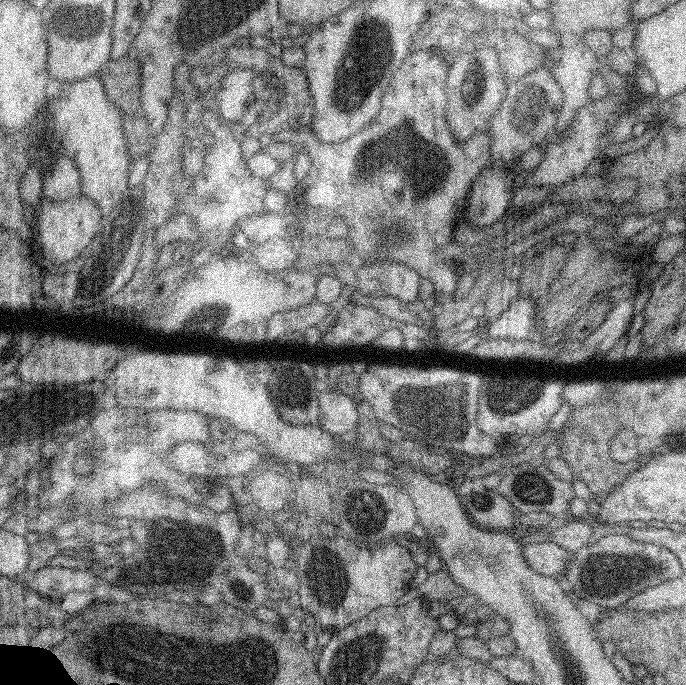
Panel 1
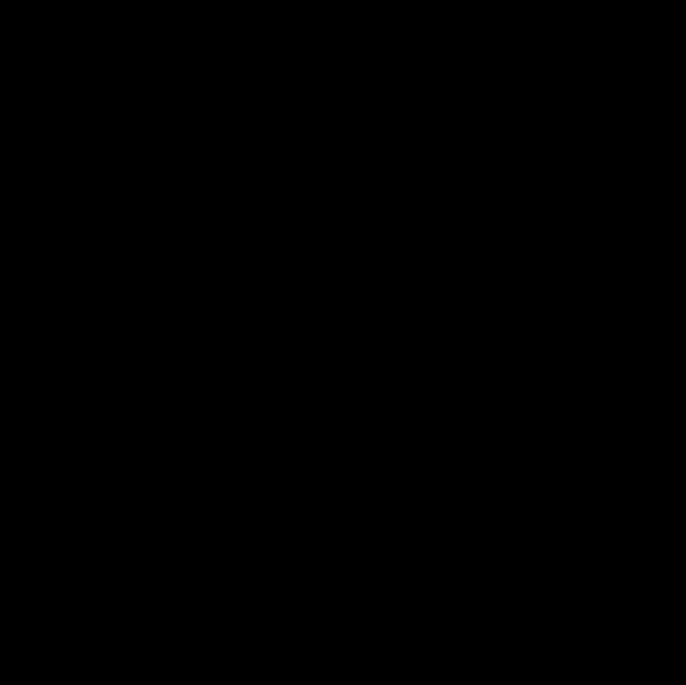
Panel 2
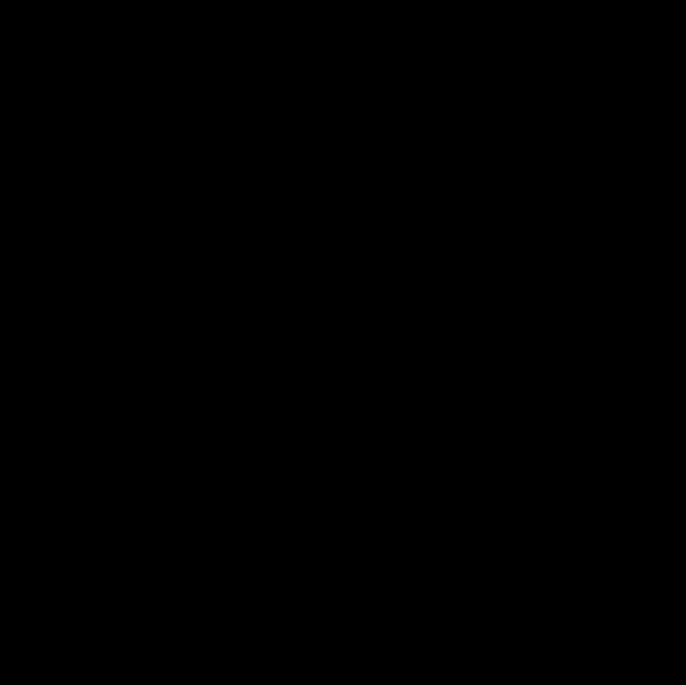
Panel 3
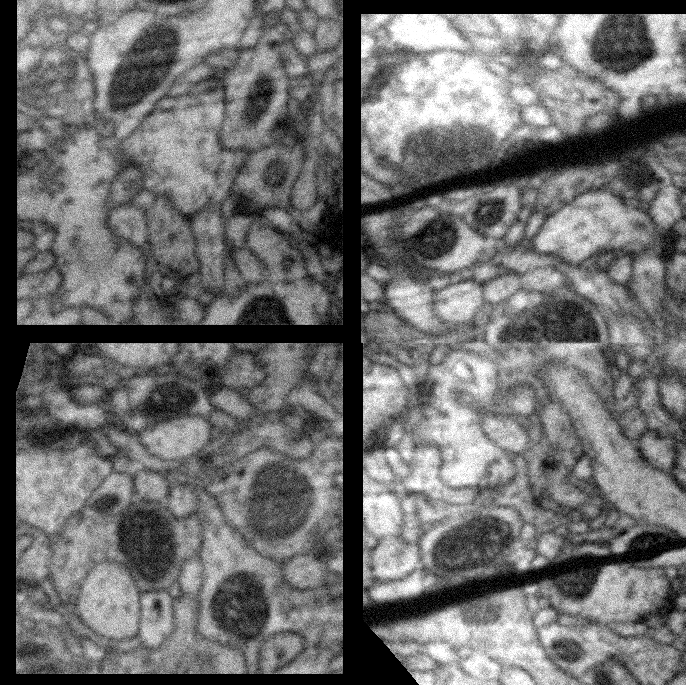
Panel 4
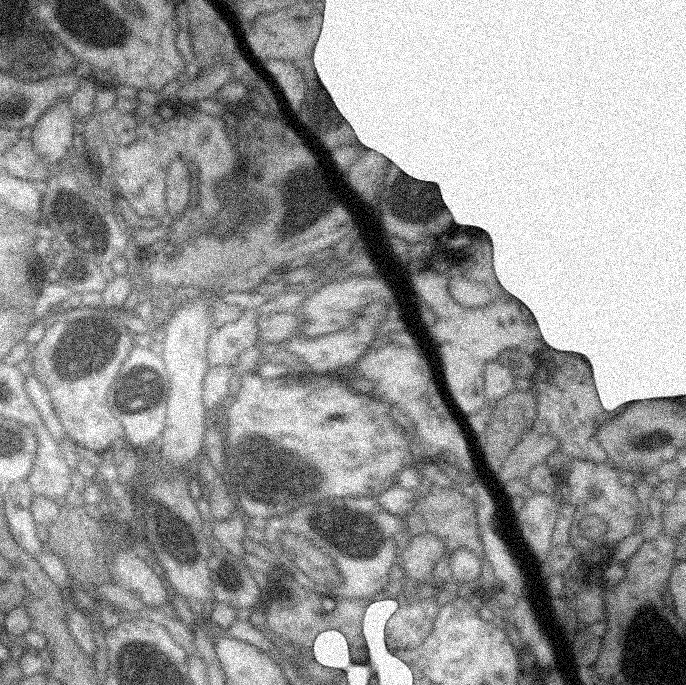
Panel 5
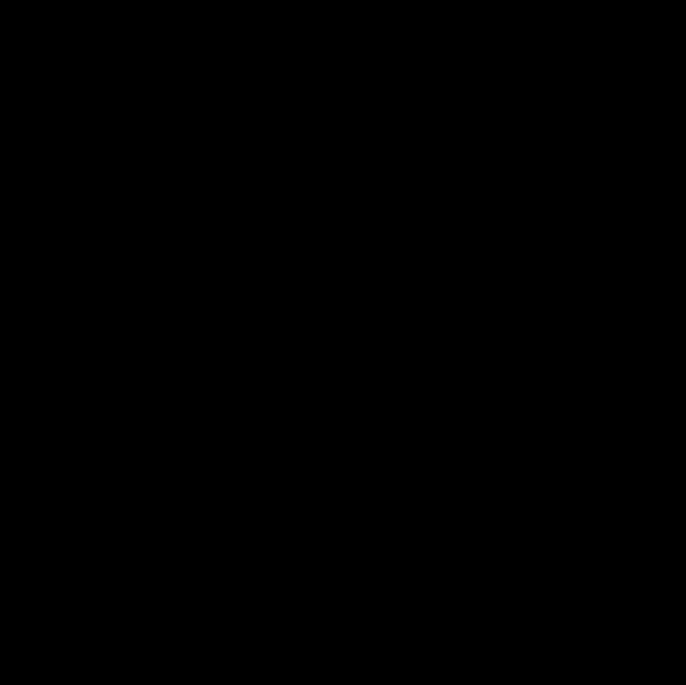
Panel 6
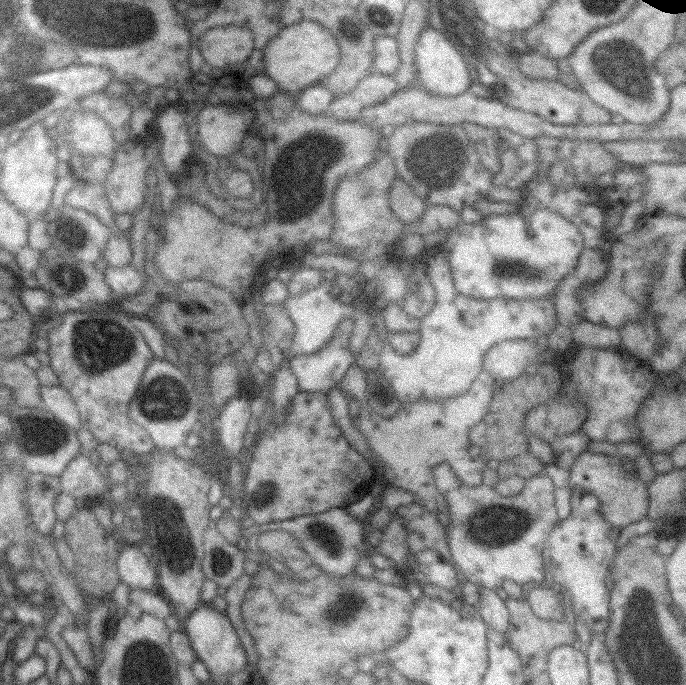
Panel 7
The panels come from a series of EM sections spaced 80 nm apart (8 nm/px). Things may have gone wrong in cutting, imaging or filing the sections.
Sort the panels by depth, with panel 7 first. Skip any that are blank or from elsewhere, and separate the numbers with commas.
7, 5, 4, 1

